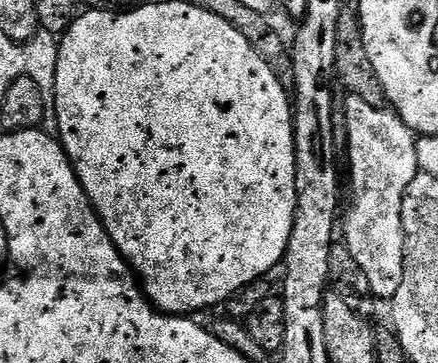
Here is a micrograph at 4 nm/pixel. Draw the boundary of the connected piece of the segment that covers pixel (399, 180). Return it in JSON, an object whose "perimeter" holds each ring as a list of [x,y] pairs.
{"perimeter":[[[347,97],[345,101],[346,118],[350,121],[346,126],[346,158],[350,161],[350,198],[354,201],[355,210],[350,210],[347,214],[345,211],[345,213],[341,215],[340,234],[345,241],[348,252],[352,252],[352,260],[356,260],[360,272],[364,272],[364,276],[370,285],[371,295],[373,295],[375,299],[383,298],[383,300],[389,300],[393,298],[402,276],[402,194],[406,190],[406,185],[420,172],[418,169],[418,157],[416,156],[418,144],[414,131],[403,124],[401,118],[394,113],[393,109],[366,104],[364,100],[360,100],[359,98]]]}

